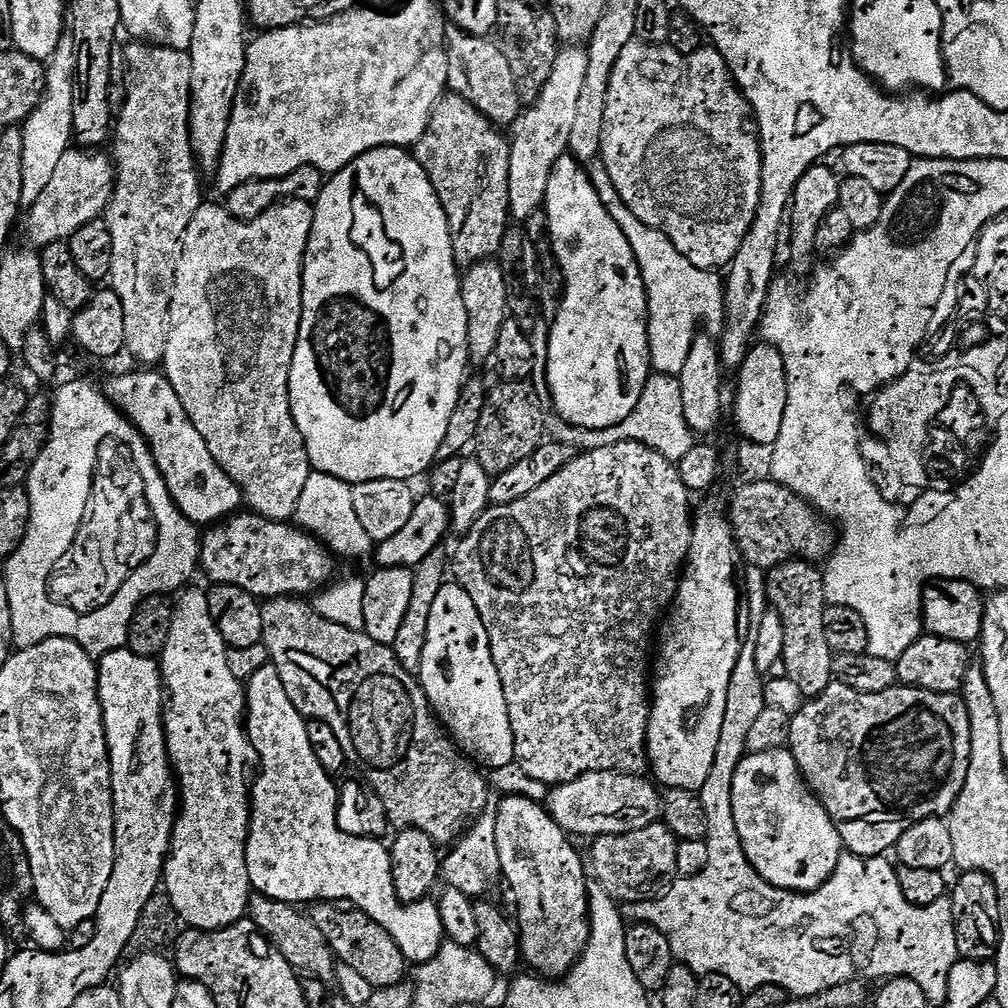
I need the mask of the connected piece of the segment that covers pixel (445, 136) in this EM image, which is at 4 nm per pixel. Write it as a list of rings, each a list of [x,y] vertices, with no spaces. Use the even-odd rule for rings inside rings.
[[[455,94],[441,96],[432,108],[428,128],[414,146],[416,161],[426,170],[442,210],[446,210],[446,222],[452,239],[452,249],[457,265],[461,269],[473,268],[479,260],[486,260],[497,255],[504,236],[509,235],[510,217],[508,214],[508,183],[510,182],[509,137],[504,136],[497,125],[491,124],[466,98]]]

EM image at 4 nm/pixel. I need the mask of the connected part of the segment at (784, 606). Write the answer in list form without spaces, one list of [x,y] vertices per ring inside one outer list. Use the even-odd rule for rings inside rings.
[[[787,560],[776,568],[767,569],[767,603],[782,620],[782,669],[783,675],[794,682],[801,697],[811,698],[822,694],[826,686],[834,683],[832,662],[834,653],[826,642],[822,630],[825,608],[829,607],[824,597],[824,574],[815,563],[807,560]]]

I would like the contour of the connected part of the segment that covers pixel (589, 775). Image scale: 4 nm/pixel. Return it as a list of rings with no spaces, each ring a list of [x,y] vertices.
[[[594,771],[587,772],[586,775],[578,777],[578,779],[571,780],[570,783],[564,783],[557,785],[551,792],[550,800],[546,802],[546,806],[556,822],[558,822],[561,829],[570,836],[588,836],[587,838],[595,838],[597,836],[617,836],[618,833],[628,833],[634,830],[644,829],[646,826],[655,823],[662,814],[663,811],[663,801],[661,793],[656,790],[657,785],[650,781],[648,782],[647,777],[635,774],[635,773],[624,773],[624,772],[612,772],[612,771]]]

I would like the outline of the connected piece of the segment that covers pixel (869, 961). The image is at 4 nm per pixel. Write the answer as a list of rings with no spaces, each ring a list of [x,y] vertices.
[[[748,642],[741,647],[735,668],[753,668],[754,671],[733,672],[730,678],[726,718],[722,722],[722,734],[718,734],[714,766],[710,770],[710,778],[706,778],[706,786],[698,796],[704,804],[704,813],[708,819],[706,841],[709,846],[709,862],[697,876],[677,879],[665,896],[657,895],[655,898],[629,903],[626,908],[627,919],[653,924],[655,928],[662,930],[662,934],[666,934],[670,942],[673,957],[696,973],[697,977],[711,972],[734,974],[736,984],[744,994],[773,984],[784,988],[789,997],[799,998],[816,996],[819,992],[825,992],[839,984],[847,984],[850,980],[865,978],[864,976],[905,976],[922,986],[929,1005],[943,1005],[948,975],[959,957],[958,946],[955,945],[955,926],[951,918],[951,902],[948,898],[926,905],[925,908],[912,905],[903,896],[893,861],[888,861],[884,856],[841,855],[834,874],[830,874],[828,881],[813,892],[787,892],[776,888],[750,866],[742,850],[738,830],[734,826],[732,787],[736,767],[748,752],[746,737],[750,734],[750,725],[766,707],[765,681],[757,671],[753,643]]]

